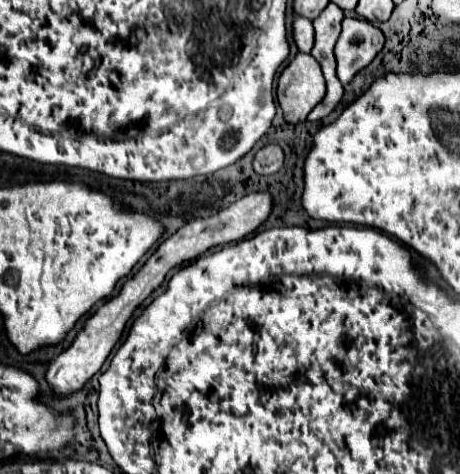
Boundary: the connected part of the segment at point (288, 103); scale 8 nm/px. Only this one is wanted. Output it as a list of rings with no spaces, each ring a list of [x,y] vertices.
[[[296,54],[282,70],[276,94],[284,120],[290,124],[304,122],[310,110],[326,94],[326,82],[316,60],[310,54]]]

